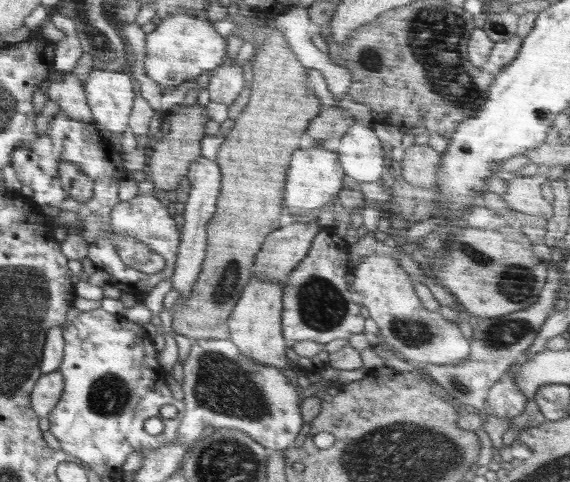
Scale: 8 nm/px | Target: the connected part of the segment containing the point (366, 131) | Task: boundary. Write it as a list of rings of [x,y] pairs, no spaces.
[[[354,124],[340,139],[337,151],[344,175],[358,183],[378,182],[382,178],[386,152],[370,128]]]

